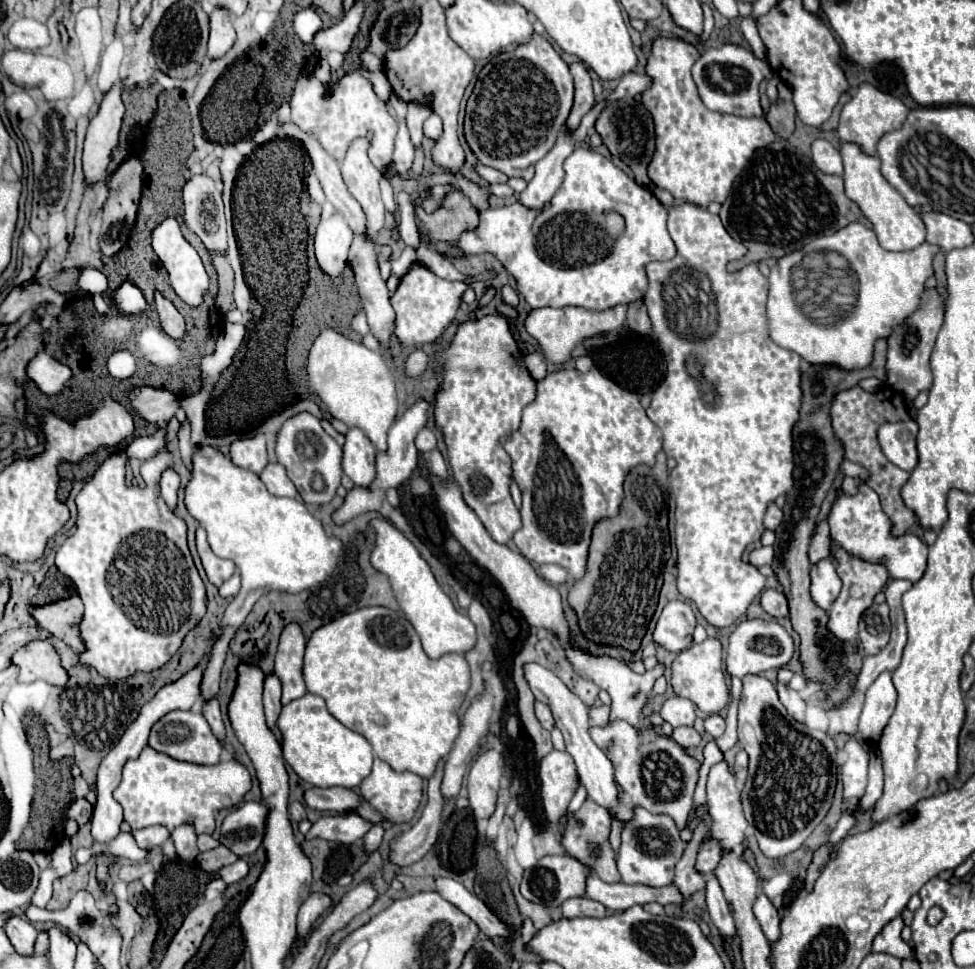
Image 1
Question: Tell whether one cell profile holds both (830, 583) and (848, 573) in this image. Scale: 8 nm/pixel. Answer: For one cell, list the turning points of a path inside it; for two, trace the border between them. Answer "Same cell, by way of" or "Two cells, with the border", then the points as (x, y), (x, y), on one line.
Two cells, with the border (829, 612), (842, 589), (842, 581), (837, 575), (835, 564), (831, 558)

